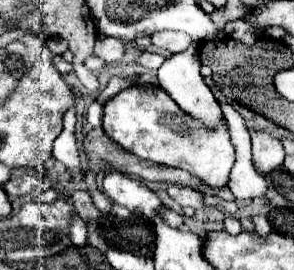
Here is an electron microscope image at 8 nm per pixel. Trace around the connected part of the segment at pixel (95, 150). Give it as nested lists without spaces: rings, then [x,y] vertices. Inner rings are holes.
[[[101,127],[93,129],[93,131],[85,137],[85,141],[83,141],[83,149],[85,149],[85,155],[87,155],[87,163],[89,163],[89,171],[86,171],[85,176],[87,190],[92,197],[93,203],[103,214],[109,213],[112,207],[111,200],[102,194],[96,185],[96,175],[97,173],[101,173],[103,163],[107,163],[107,167],[115,167],[115,169],[123,171],[123,173],[125,173],[125,175],[129,175],[129,177],[139,177],[139,179],[143,179],[143,181],[165,181],[165,183],[177,183],[177,185],[185,185],[185,187],[199,189],[203,195],[215,195],[215,197],[219,197],[219,199],[223,199],[223,201],[236,200],[236,198],[233,197],[233,193],[229,191],[229,187],[227,187],[227,185],[225,185],[225,187],[205,187],[197,177],[189,175],[187,171],[181,171],[181,169],[175,169],[175,167],[157,165],[157,163],[151,163],[151,161],[143,161],[143,159],[135,157],[133,153],[127,153],[127,151],[125,151],[125,149],[121,149],[115,141],[111,141],[111,139],[103,133],[103,129],[101,129]]]

